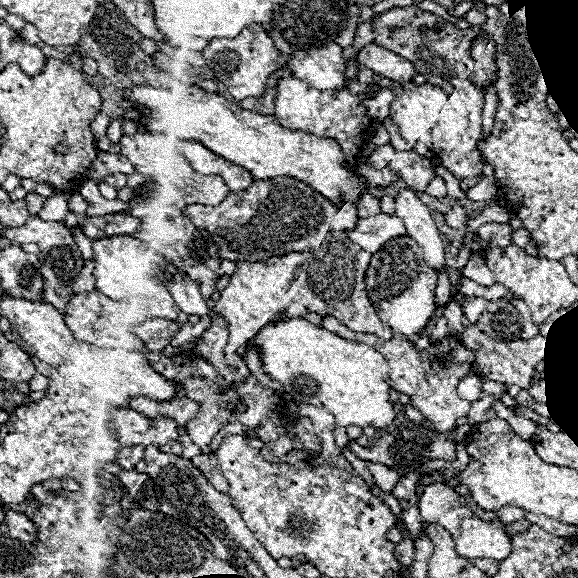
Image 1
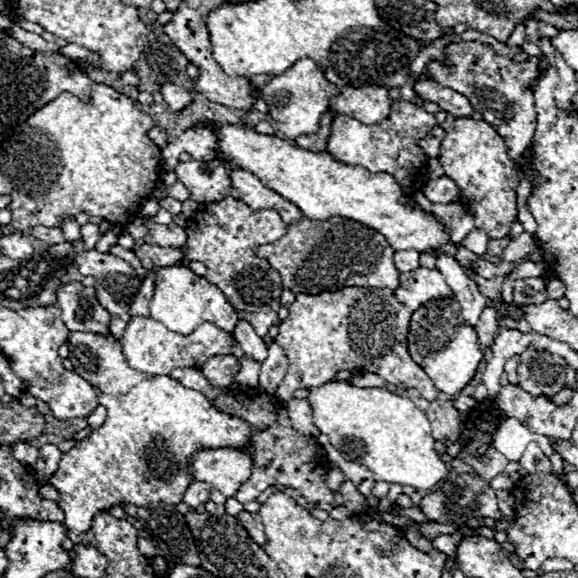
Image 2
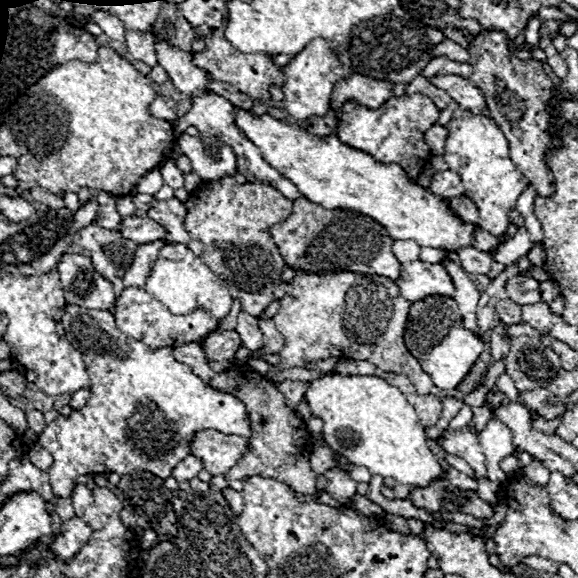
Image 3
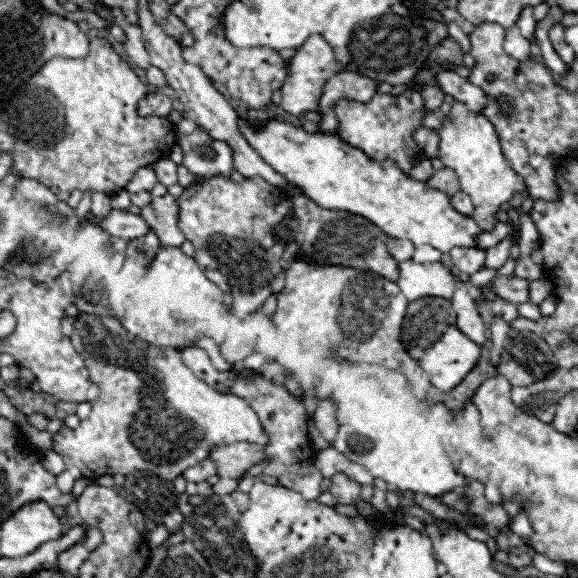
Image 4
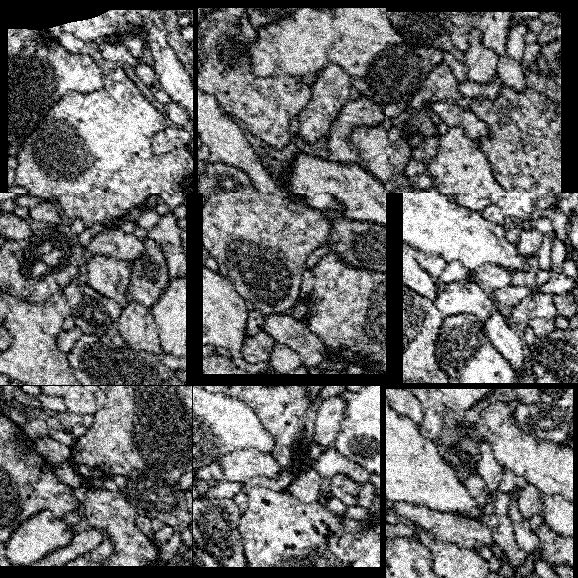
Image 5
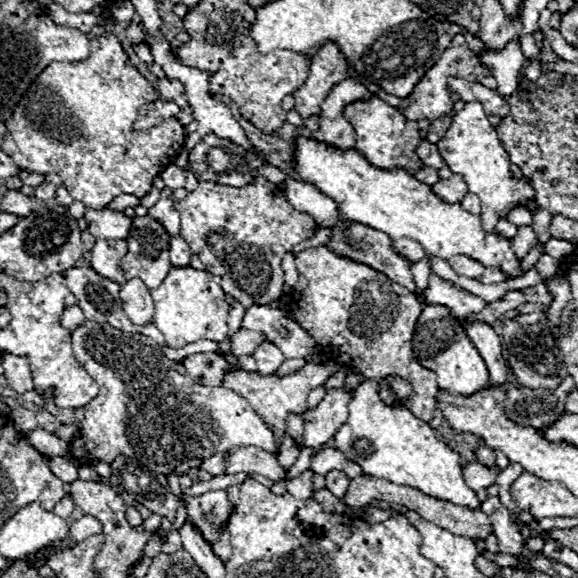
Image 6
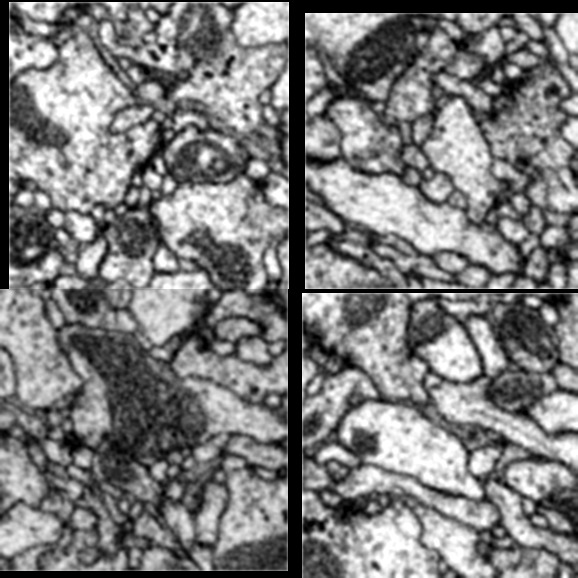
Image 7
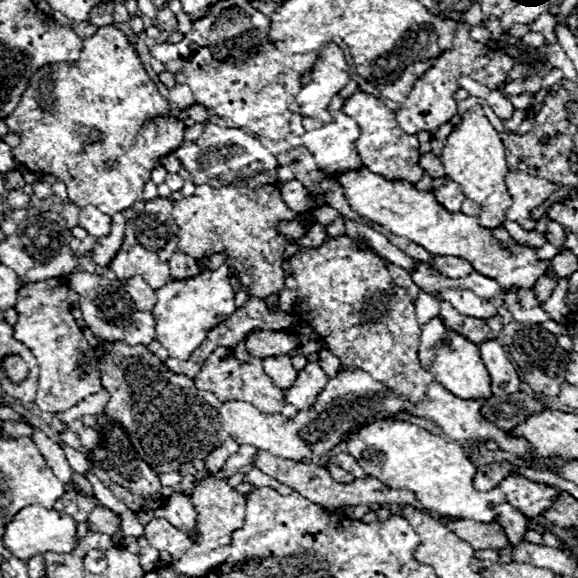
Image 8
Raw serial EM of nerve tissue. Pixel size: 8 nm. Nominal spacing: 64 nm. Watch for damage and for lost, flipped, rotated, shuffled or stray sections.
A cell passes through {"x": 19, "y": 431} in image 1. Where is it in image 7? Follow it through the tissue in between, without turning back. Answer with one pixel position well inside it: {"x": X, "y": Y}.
{"x": 138, "y": 402}

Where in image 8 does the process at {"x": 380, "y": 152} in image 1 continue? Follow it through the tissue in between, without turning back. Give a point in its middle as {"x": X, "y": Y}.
{"x": 451, "y": 197}

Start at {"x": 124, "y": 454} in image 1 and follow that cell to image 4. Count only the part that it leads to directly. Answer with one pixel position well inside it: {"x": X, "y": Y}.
{"x": 202, "y": 470}

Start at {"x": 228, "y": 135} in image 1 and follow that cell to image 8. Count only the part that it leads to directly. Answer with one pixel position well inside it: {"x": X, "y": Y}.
{"x": 398, "y": 207}

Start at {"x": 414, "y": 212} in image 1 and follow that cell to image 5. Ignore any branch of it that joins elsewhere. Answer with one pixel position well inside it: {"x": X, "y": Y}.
{"x": 502, "y": 338}

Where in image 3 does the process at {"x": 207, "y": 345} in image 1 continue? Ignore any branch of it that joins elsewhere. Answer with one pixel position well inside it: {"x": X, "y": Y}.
{"x": 275, "y": 343}

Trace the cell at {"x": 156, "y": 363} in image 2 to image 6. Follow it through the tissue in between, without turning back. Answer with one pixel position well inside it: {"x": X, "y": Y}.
{"x": 137, "y": 302}

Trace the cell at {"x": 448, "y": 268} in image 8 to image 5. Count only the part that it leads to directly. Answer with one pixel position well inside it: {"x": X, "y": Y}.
{"x": 495, "y": 277}

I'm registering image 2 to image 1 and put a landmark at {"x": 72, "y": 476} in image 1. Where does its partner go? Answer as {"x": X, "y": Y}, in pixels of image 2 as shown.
{"x": 132, "y": 504}

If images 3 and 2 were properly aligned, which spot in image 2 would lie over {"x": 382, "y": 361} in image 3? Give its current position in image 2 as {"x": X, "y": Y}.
{"x": 391, "y": 373}

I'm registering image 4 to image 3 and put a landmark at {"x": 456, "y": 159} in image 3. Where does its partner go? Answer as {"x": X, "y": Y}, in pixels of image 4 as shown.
{"x": 450, "y": 156}

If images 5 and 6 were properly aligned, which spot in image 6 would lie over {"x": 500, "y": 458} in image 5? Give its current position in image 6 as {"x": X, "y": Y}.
{"x": 494, "y": 442}

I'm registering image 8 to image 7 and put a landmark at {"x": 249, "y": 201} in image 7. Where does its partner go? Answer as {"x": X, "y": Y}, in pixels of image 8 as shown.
{"x": 269, "y": 206}

